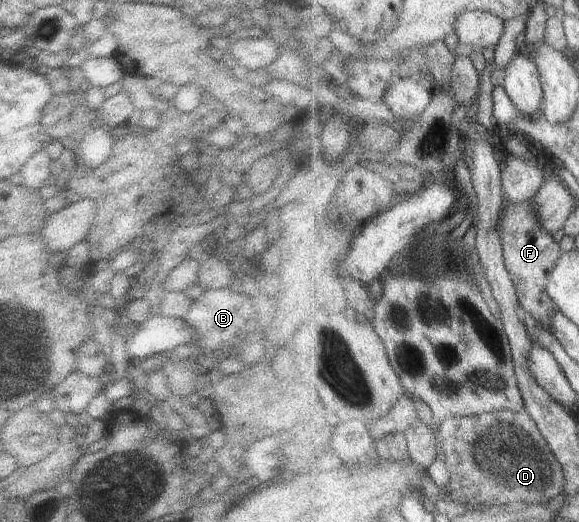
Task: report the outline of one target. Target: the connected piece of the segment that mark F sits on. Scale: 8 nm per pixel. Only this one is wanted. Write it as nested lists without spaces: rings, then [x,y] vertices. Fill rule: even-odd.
[[[533,198],[519,203],[507,202],[501,220],[500,238],[503,242],[505,265],[514,281],[519,304],[526,313],[533,314],[537,321],[552,331],[551,318],[558,312],[558,308],[547,293],[547,286],[558,259],[563,255],[561,243],[556,242],[552,233],[542,228]]]

